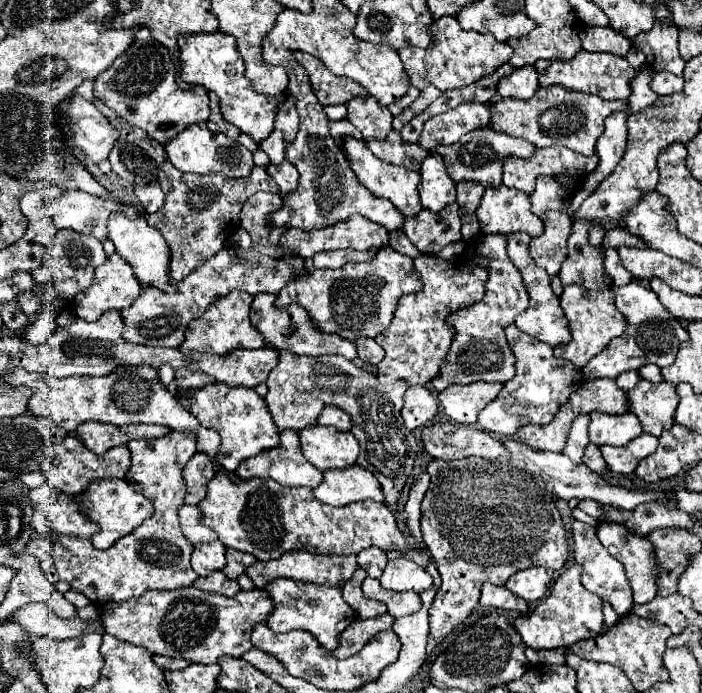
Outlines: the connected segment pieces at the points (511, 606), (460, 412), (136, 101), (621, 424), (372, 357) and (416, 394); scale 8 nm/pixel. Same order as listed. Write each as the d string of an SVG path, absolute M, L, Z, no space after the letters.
M486 582L482 586L480 606L494 608L494 610L510 610L510 612L518 612L518 614L526 614L530 610L530 606L524 598L512 594L506 586L494 586L490 582Z
M472 382L466 386L450 386L444 392L440 392L438 398L448 418L452 418L458 424L474 424L484 406L488 406L500 390L502 384Z
M156 40L134 42L120 58L116 58L114 64L96 78L94 96L100 98L106 106L110 106L120 118L124 118L132 126L138 126L138 128L146 130L160 144L166 144L168 138L178 136L184 128L188 128L192 124L204 124L210 116L208 92L202 86L194 86L190 90L180 90L176 86L176 68L170 60L170 52L168 52L168 48L158 44Z
M590 412L590 442L596 446L626 446L630 440L642 434L640 420L632 414L604 414Z
M364 338L364 340L356 340L356 350L358 350L358 358L364 362L364 364L372 364L376 366L382 356L384 356L384 350L376 344L374 338Z
M412 386L404 394L402 418L408 430L418 430L428 426L438 412L438 400L426 386Z

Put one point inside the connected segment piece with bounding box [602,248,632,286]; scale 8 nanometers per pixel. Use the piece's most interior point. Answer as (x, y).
(619, 274)

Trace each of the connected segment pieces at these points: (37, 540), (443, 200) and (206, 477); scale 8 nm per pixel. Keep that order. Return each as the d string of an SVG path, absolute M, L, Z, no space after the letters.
M32 536L30 542L26 544L26 552L36 556L40 560L40 566L44 570L44 574L48 576L48 580L52 584L56 584L60 578L56 576L56 566L52 562L52 540L44 538L44 536Z
M430 154L422 162L420 176L422 180L418 184L418 194L426 210L440 212L446 204L452 204L456 200L456 182L448 176L448 170L440 156Z
M196 452L184 466L182 476L188 486L186 504L200 504L200 500L204 500L206 496L206 484L214 476L214 464L204 452Z

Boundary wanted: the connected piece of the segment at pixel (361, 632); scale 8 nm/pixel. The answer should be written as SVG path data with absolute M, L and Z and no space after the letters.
M384 614L384 616L378 616L378 618L370 618L370 620L356 618L340 634L340 644L338 644L336 650L332 650L332 656L336 656L336 658L350 658L352 654L360 652L374 634L378 634L380 630L392 628L392 624L394 624L394 618L390 614Z

